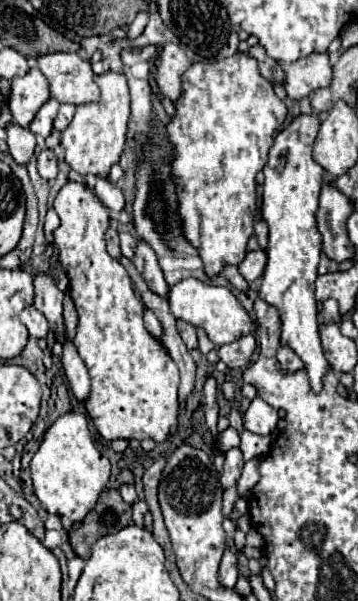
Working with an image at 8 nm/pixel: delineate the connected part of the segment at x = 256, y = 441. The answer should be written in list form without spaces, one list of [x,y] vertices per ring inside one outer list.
[[[244,430],[244,438],[240,442],[240,450],[242,450],[244,460],[250,460],[250,458],[254,458],[258,454],[268,454],[270,444],[272,444],[272,436],[260,436],[260,434]]]

